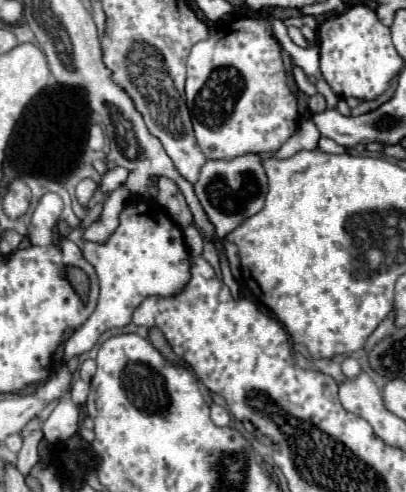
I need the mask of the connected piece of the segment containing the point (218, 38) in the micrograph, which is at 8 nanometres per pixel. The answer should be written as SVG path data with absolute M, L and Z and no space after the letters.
M239 18L227 28L213 30L213 34L197 42L187 58L187 106L191 112L197 144L207 158L235 158L247 152L279 150L297 130L297 98L285 80L285 66L281 60L281 44L273 38L267 20Z

